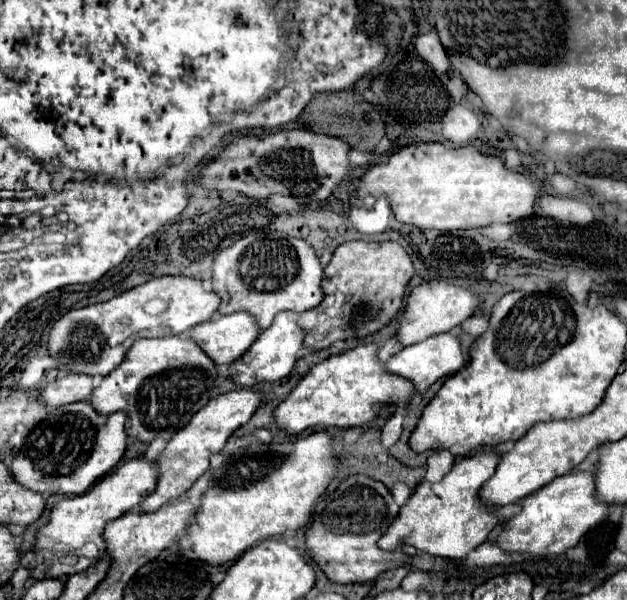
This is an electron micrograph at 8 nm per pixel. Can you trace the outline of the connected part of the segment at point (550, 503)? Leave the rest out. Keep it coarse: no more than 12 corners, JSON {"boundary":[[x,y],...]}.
{"boundary":[[593,472],[565,474],[521,500],[503,552],[563,554],[605,520]]}

